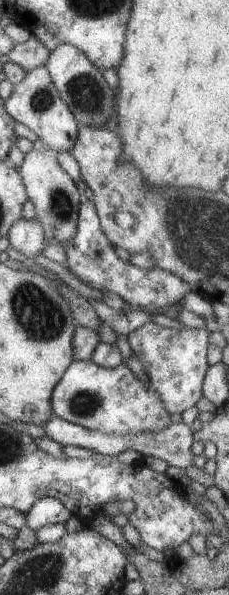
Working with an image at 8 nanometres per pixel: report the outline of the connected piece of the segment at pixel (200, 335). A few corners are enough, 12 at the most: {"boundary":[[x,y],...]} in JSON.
{"boundary":[[154,322],[128,334],[171,415],[203,397],[209,334]]}

